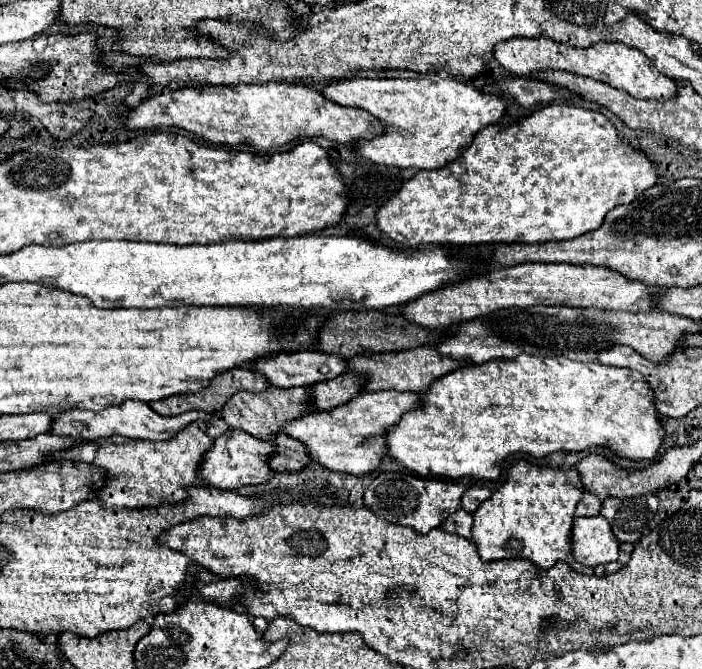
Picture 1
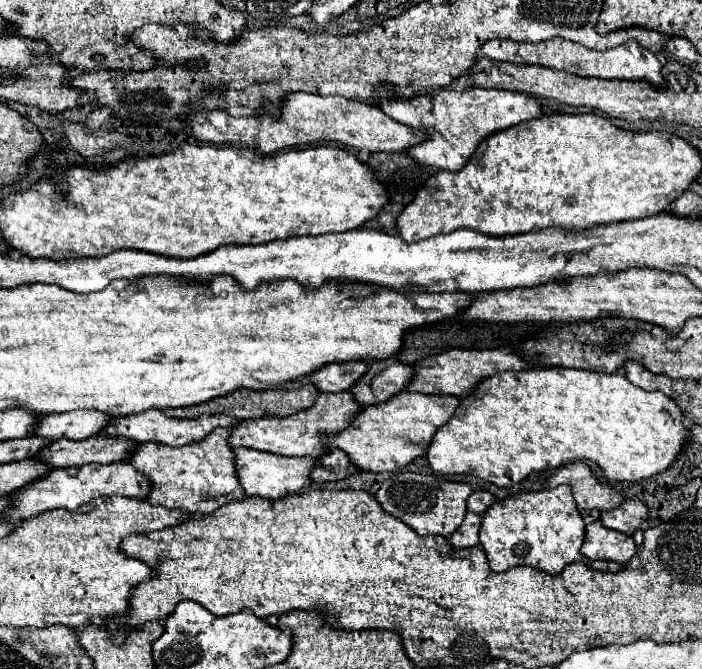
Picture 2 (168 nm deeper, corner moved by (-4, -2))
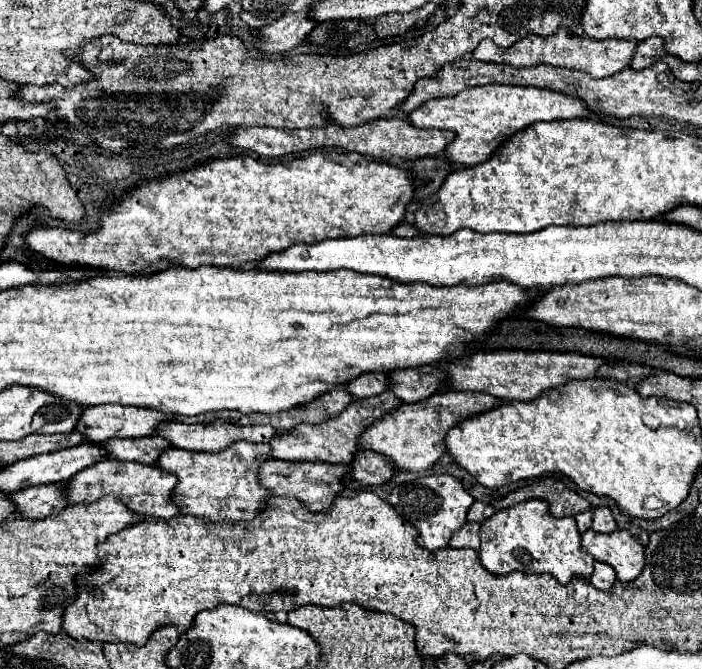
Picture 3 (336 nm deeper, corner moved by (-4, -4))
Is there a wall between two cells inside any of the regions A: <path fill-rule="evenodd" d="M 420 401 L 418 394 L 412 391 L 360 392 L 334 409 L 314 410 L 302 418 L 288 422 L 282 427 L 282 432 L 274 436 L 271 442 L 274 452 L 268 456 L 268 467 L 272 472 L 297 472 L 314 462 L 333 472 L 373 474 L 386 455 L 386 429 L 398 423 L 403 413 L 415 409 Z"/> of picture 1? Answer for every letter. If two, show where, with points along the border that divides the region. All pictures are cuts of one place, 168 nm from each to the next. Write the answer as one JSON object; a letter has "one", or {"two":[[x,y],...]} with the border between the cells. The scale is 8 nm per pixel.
{"A":{"two":[[281,433],[284,432],[299,440],[312,461]]}}

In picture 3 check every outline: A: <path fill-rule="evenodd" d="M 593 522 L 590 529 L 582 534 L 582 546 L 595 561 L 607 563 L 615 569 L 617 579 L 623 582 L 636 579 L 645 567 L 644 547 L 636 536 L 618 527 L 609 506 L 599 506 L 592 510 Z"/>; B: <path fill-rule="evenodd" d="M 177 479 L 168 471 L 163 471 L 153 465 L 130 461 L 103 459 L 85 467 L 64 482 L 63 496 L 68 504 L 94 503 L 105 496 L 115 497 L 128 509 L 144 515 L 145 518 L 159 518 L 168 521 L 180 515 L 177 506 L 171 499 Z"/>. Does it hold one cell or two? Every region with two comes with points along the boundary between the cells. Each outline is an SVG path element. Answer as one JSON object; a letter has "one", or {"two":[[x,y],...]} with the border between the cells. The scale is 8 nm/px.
{"A":{"two":[[590,529],[592,528],[597,532],[611,532],[620,529]]},"B":"one"}

